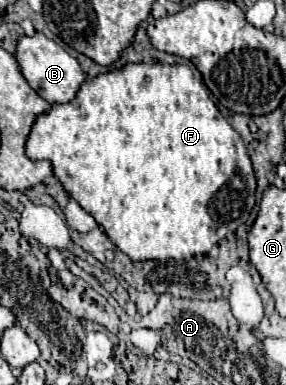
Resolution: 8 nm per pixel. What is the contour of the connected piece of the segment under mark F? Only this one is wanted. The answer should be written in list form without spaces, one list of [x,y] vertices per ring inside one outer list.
[[[126,63],[122,69],[112,69],[106,73],[100,73],[96,77],[84,79],[80,85],[76,97],[68,103],[54,103],[46,113],[38,115],[30,135],[26,139],[26,155],[30,159],[48,159],[52,163],[52,171],[58,177],[58,181],[64,185],[64,189],[74,195],[74,199],[80,203],[84,211],[88,211],[96,223],[106,231],[106,235],[116,243],[116,247],[126,253],[132,261],[148,261],[148,259],[190,259],[194,255],[206,255],[218,241],[222,241],[228,233],[234,233],[238,225],[246,223],[250,219],[250,213],[254,209],[254,193],[256,193],[256,179],[252,171],[250,157],[246,153],[242,137],[232,129],[232,125],[226,121],[226,117],[220,115],[214,101],[208,97],[208,91],[204,83],[200,83],[192,69],[182,63]]]

